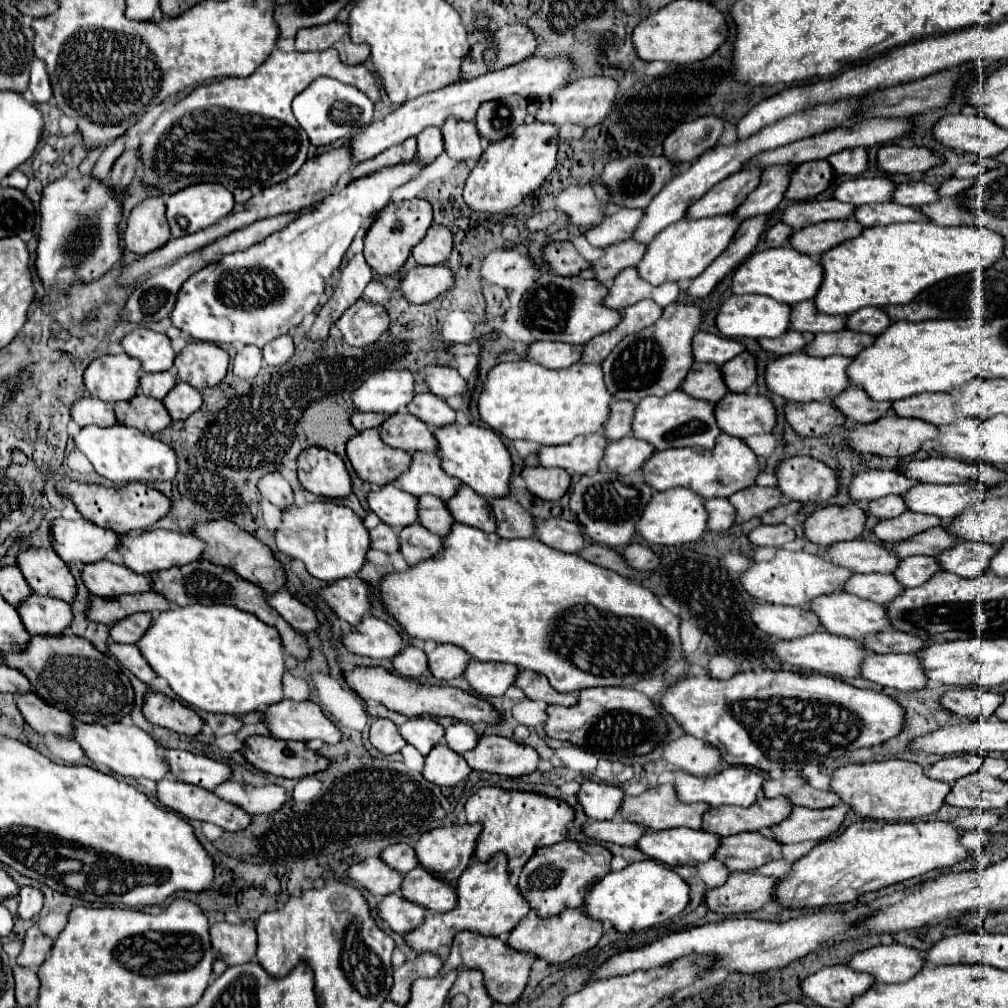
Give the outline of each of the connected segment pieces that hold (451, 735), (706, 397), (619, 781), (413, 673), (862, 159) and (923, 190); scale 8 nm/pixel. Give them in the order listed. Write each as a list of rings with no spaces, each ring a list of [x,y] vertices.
[[[462,721],[446,727],[444,739],[446,739],[446,745],[452,751],[456,751],[458,755],[464,755],[466,751],[470,751],[478,743],[478,735],[474,733],[474,729],[468,723],[462,723]]]
[[[694,363],[688,371],[688,375],[684,377],[680,389],[690,397],[702,399],[708,403],[716,403],[728,393],[728,389],[722,381],[722,375],[720,375],[720,367],[706,365],[706,363],[702,363],[702,365]]]
[[[598,761],[596,767],[596,777],[604,783],[610,785],[624,785],[626,781],[630,781],[634,777],[634,769],[630,765],[624,765],[620,761]]]
[[[408,645],[396,657],[392,657],[392,667],[404,677],[418,677],[428,669],[426,653],[422,649]]]
[[[854,147],[854,149],[842,149],[838,153],[832,153],[828,157],[828,163],[838,171],[846,175],[860,175],[866,171],[868,163],[868,153],[864,147]]]
[[[920,181],[898,183],[898,187],[892,193],[892,201],[898,205],[906,205],[906,207],[920,207],[936,199],[938,199],[936,187],[928,183],[920,183]]]

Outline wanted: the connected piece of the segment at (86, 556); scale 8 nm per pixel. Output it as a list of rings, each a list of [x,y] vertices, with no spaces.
[[[64,517],[52,521],[52,537],[52,547],[64,563],[100,561],[118,543],[118,535],[110,529],[102,529],[84,519],[70,521]]]

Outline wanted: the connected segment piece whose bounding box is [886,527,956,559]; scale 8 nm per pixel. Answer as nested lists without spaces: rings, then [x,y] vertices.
[[[934,527],[928,529],[924,533],[918,533],[906,541],[894,543],[894,545],[886,545],[898,559],[910,557],[910,555],[932,555],[936,557],[942,549],[946,549],[948,545],[954,545],[954,537],[944,529],[944,527]]]

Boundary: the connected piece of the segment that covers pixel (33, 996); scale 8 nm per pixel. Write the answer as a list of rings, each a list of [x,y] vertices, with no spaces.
[[[14,967],[14,979],[16,979],[16,1001],[20,1007],[36,1005],[38,1001],[38,989],[40,979],[38,973],[26,967]]]

